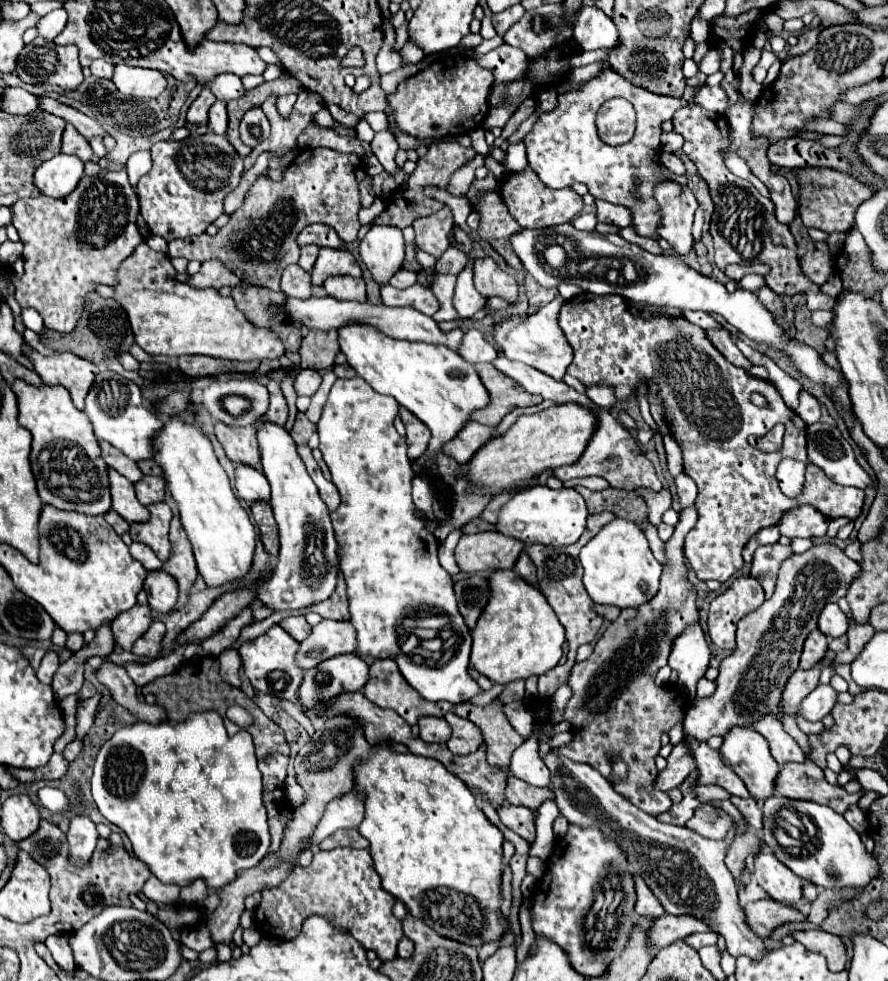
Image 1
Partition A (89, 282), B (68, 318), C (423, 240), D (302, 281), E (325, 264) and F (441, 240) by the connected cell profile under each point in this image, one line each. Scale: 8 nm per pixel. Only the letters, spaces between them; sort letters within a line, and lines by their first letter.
A B
C F
D
E

